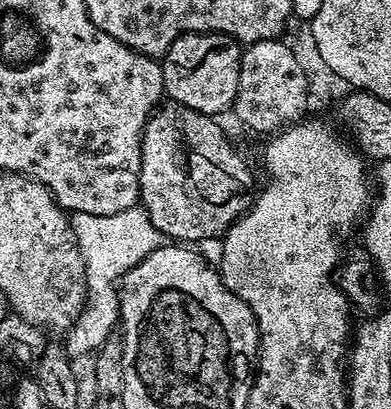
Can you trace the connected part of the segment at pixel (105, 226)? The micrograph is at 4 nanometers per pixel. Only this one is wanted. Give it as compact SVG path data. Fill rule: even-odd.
M138 205L131 209L123 209L123 213L111 213L110 215L96 215L95 213L76 213L71 219L71 230L73 239L85 263L85 310L73 326L67 332L67 338L76 355L90 355L94 349L99 348L107 342L109 336L114 334L119 323L119 284L121 278L129 272L143 257L147 257L155 249L163 246L163 237L155 225L151 225L151 217L147 217L144 207Z

